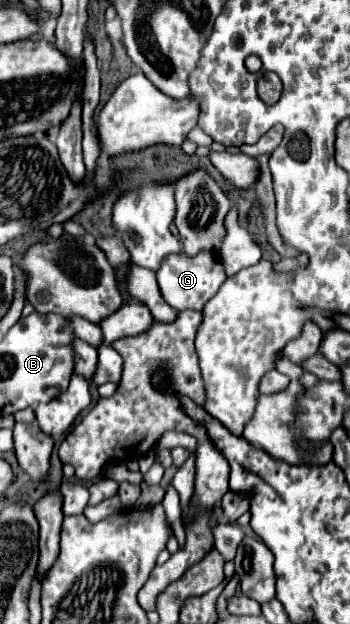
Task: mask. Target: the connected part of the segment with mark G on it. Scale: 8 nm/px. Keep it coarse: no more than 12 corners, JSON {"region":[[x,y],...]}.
{"region":[[211,252],[169,256],[157,272],[163,300],[201,310],[227,274]]}

